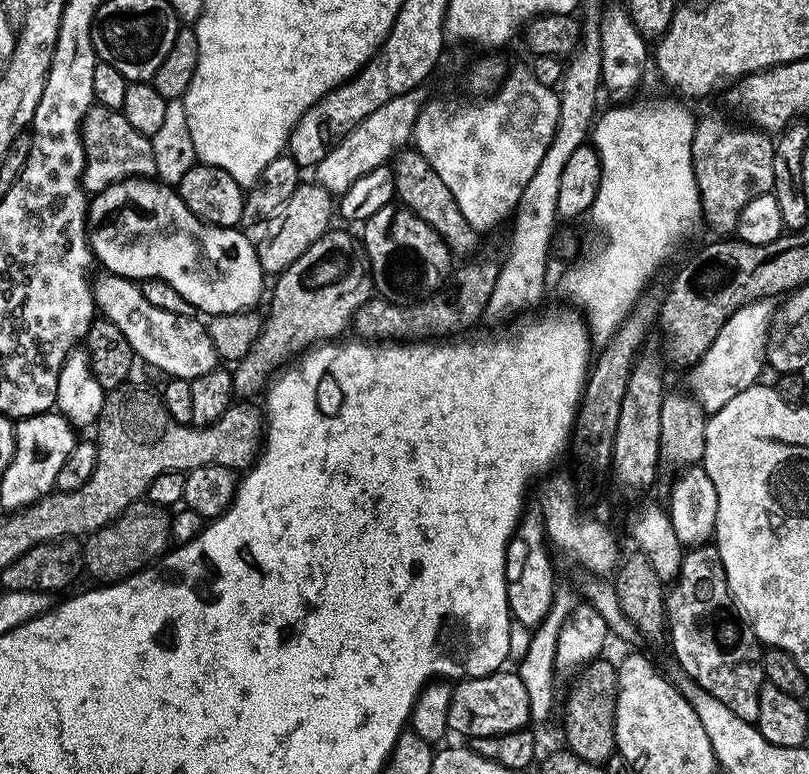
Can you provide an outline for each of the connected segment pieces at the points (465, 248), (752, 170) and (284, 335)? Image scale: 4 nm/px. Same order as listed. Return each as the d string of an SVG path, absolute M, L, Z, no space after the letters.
M401 150L396 153L390 167L394 174L399 203L403 204L405 208L409 208L414 214L418 214L418 218L422 218L422 222L429 224L446 242L449 252L457 257L468 255L471 257L473 255L471 252L479 246L480 240L482 240L481 233L475 232L470 226L470 222L466 222L462 210L458 210L458 202L454 202L454 194L450 194L446 182L442 182L442 178L438 178L434 166L430 166L428 159L418 151Z
M701 115L692 143L692 165L700 191L702 220L720 238L731 237L741 210L754 198L769 195L774 186L772 167L776 146L773 137L759 128L740 124L731 124L720 116Z
M329 230L322 238L318 238L318 242L314 242L314 246L310 246L306 250L306 254L302 254L302 258L297 258L292 265L286 266L284 272L275 277L276 285L273 288L271 285L270 288L272 301L268 304L266 327L261 331L260 337L252 344L251 350L231 371L232 390L237 397L252 398L248 396L254 395L255 392L257 394L263 393L271 378L293 359L292 353L303 353L311 346L339 337L336 335L346 331L347 328L349 331L354 320L354 313L374 296L372 267L368 264L367 255L360 253L359 256L356 253L359 248L360 251L362 248L361 241L357 237L356 240L348 232Z

